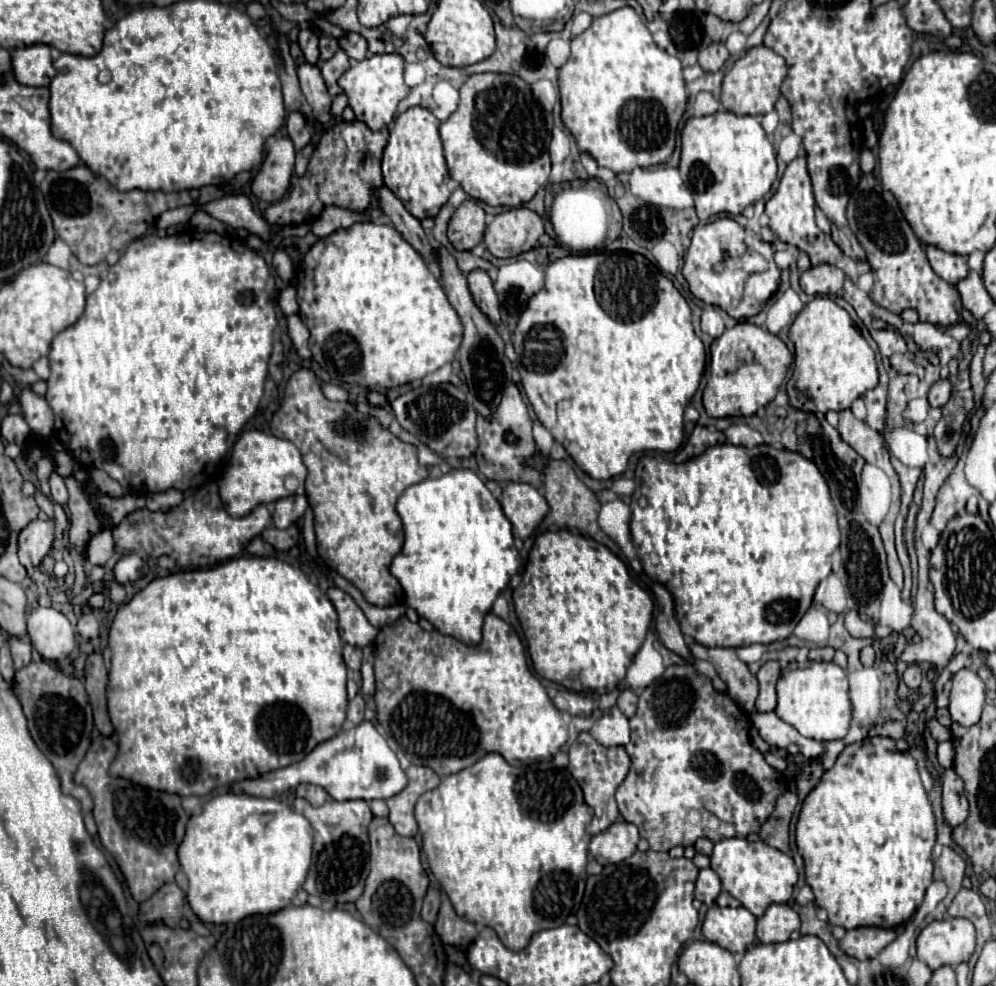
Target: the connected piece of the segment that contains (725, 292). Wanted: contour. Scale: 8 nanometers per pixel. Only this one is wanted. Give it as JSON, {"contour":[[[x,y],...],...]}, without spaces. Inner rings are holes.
{"contour":[[[726,217],[694,229],[692,243],[684,255],[682,275],[694,297],[724,309],[736,321],[758,315],[780,285],[780,269],[774,263],[774,249],[770,243],[760,241],[734,219]]]}

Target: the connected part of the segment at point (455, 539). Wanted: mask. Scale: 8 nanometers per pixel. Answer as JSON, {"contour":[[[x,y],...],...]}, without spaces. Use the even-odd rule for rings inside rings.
{"contour":[[[454,469],[438,479],[424,479],[422,483],[416,483],[416,485],[410,485],[398,499],[396,503],[396,513],[400,515],[402,519],[402,527],[404,527],[404,547],[402,551],[394,557],[392,565],[390,565],[390,573],[400,581],[402,589],[404,589],[404,595],[406,595],[406,605],[412,607],[420,617],[428,619],[440,633],[444,635],[450,635],[466,645],[476,645],[480,639],[482,639],[482,621],[484,621],[484,615],[490,611],[494,599],[498,597],[498,593],[508,585],[510,577],[518,571],[520,567],[520,555],[518,555],[518,549],[514,547],[514,537],[512,537],[512,525],[510,521],[504,517],[502,513],[502,507],[500,503],[496,501],[496,497],[484,487],[482,479],[470,471],[470,469]]]}

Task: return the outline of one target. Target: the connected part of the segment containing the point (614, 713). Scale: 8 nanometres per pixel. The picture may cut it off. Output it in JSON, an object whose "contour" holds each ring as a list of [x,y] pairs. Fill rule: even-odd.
{"contour":[[[612,707],[608,713],[604,713],[594,723],[592,735],[598,743],[602,743],[606,747],[628,745],[630,743],[630,727],[628,727],[626,715],[618,707]]]}

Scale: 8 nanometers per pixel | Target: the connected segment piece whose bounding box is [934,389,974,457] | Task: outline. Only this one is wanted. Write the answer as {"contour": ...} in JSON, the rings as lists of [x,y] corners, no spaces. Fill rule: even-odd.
{"contour":[[[952,391],[950,401],[942,407],[942,419],[936,423],[934,439],[942,457],[952,457],[962,441],[962,427],[968,413],[974,409],[972,391]]]}

